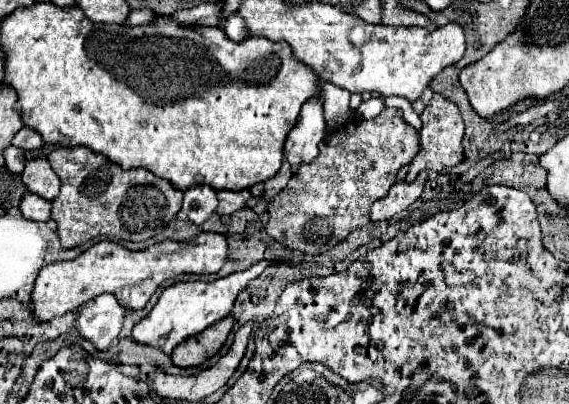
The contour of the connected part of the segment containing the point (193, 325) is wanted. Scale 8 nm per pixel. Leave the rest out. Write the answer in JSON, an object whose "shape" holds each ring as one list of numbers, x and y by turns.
{"shape":[[261,260,255,266,243,270,243,272,235,272,229,274,225,278,217,278,211,282,177,282,169,288,163,290,163,294,159,296,157,304,153,306,153,310,137,324,133,326,131,338,139,344,149,344,149,346,157,346,161,348,165,354,171,354,173,348,177,344,181,344,183,340,203,332,207,326,215,324,217,320,225,318,231,314,231,308,235,304,237,294,253,280,257,278,267,266,271,266,271,262]]}

